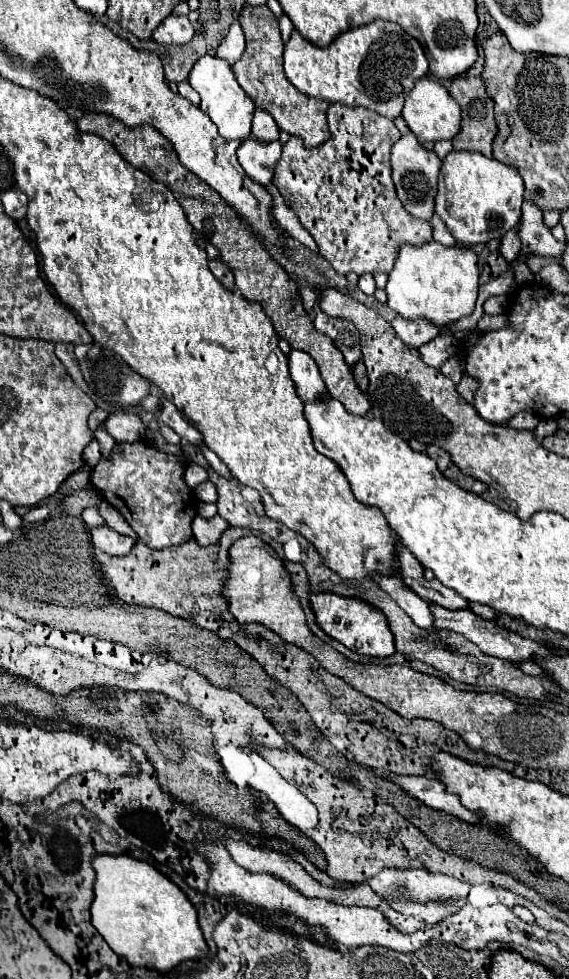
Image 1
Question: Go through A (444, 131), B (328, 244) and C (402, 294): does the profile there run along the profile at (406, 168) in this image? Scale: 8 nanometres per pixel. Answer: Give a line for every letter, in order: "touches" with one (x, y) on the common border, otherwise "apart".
A: touches (416, 137)
B: touches (395, 188)
C: apart

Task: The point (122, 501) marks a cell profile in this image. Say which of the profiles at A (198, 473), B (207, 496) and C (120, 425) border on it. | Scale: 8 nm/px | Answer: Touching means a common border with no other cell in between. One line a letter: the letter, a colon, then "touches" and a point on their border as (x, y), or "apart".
A: touches (184, 477)
B: touches (196, 496)
C: touches (130, 442)

